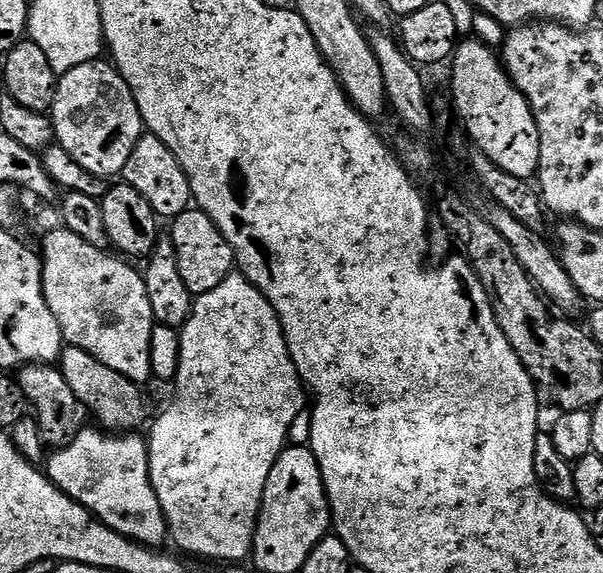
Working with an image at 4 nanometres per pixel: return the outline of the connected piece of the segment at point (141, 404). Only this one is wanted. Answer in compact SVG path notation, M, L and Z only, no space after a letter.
M67 346L59 356L59 371L65 376L69 388L73 388L73 396L81 400L92 419L95 418L100 427L111 432L135 432L147 418L147 402L143 399L140 383L121 376L121 372L113 372L113 368L101 364L97 356L89 356L76 346Z

